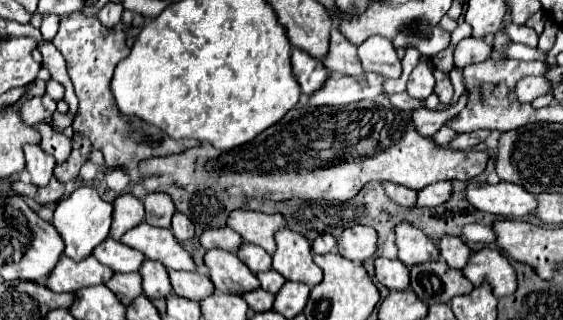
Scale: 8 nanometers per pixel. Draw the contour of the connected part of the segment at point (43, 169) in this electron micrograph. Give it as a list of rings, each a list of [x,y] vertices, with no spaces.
[[[26,145],[24,157],[26,157],[26,169],[32,177],[32,183],[36,187],[46,187],[46,183],[52,179],[52,171],[56,167],[54,157],[44,153],[38,145]]]

